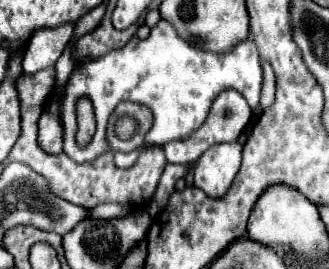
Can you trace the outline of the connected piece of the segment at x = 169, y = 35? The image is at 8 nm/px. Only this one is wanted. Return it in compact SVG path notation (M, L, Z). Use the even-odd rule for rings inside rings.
M160 19L156 27L152 27L146 39L132 37L124 47L116 51L108 51L100 59L78 63L66 83L66 91L60 97L60 119L64 127L64 151L76 163L88 163L104 151L110 151L106 139L106 125L114 109L120 101L134 101L150 107L154 115L154 123L144 137L146 145L164 145L170 141L186 139L204 123L208 117L210 105L220 91L236 89L240 91L252 109L258 107L262 85L262 67L260 55L252 39L240 43L234 51L226 55L206 53L190 47L182 37L178 37L176 29L170 27L168 21ZM78 97L90 97L96 113L96 133L88 147L80 149L74 141L76 133L76 101Z

